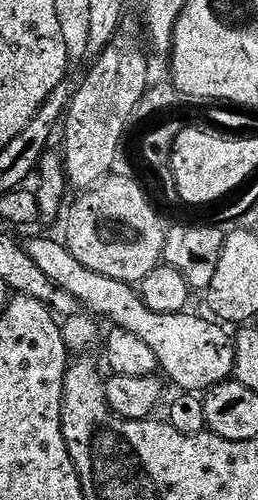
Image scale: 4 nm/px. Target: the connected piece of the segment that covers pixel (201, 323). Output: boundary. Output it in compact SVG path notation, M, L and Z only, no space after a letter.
M34 239L30 244L26 243L24 248L37 268L56 286L64 289L64 293L72 293L72 297L76 297L76 301L80 301L91 316L99 320L107 319L107 324L128 329L128 333L136 333L140 341L146 342L152 353L156 353L161 374L167 380L170 378L178 389L186 393L205 393L233 376L234 345L231 336L226 336L217 322L209 318L201 319L198 315L190 315L191 313L156 313L148 309L148 305L144 305L141 294L131 284L104 277L104 273L92 273L88 265L80 265L80 261L72 257L69 247L59 240L58 243L54 239Z

